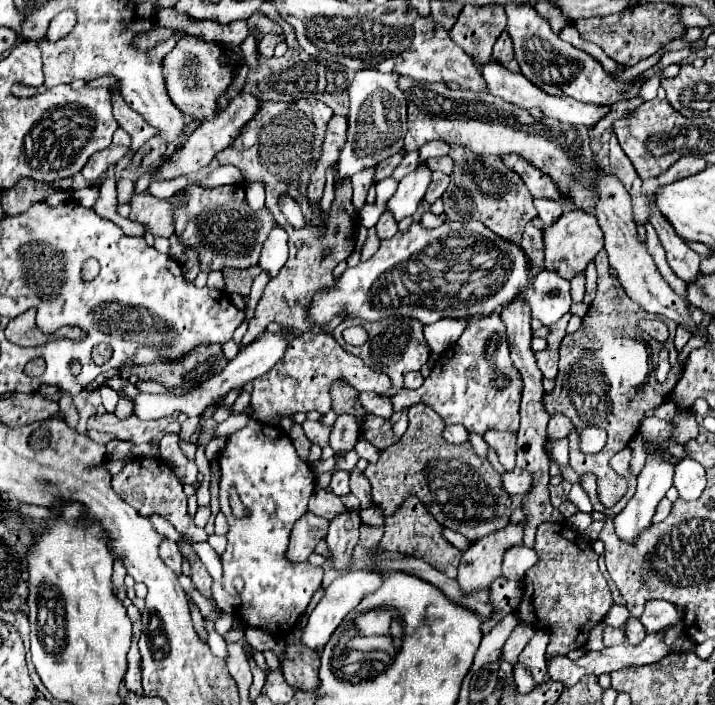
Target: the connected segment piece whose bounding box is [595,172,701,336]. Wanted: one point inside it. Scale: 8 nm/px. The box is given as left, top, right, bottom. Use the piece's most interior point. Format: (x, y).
(636, 271)

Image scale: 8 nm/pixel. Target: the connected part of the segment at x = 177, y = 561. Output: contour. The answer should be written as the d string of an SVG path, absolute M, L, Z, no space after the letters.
M165 540L165 544L161 544L161 558L177 576L181 576L181 558L183 556L181 556L181 550L175 542Z

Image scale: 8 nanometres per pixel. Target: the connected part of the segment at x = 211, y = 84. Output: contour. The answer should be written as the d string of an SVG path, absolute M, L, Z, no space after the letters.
M183 36L173 48L173 52L165 56L163 76L165 76L167 92L173 104L177 104L181 112L189 114L189 118L205 122L209 120L209 116L215 116L219 112L217 96L227 90L233 78L233 66L223 66L219 62L221 54L223 54L223 48L215 42L205 42L195 36Z

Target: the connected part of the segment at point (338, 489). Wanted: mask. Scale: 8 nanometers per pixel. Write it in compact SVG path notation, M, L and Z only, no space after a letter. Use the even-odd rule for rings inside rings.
M335 472L333 474L333 480L329 484L329 490L335 494L335 496L345 496L349 494L349 474L347 472Z

